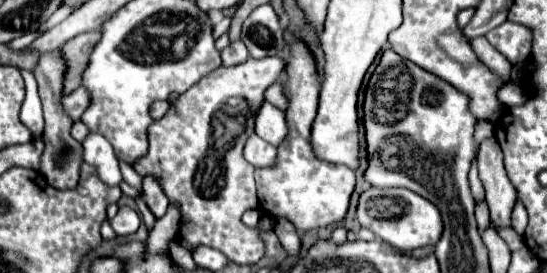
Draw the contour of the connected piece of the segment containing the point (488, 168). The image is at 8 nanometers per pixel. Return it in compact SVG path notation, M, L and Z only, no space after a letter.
M485 139L479 145L479 177L485 187L489 211L497 227L511 227L511 211L517 191L507 179L503 167L503 153L495 139Z

